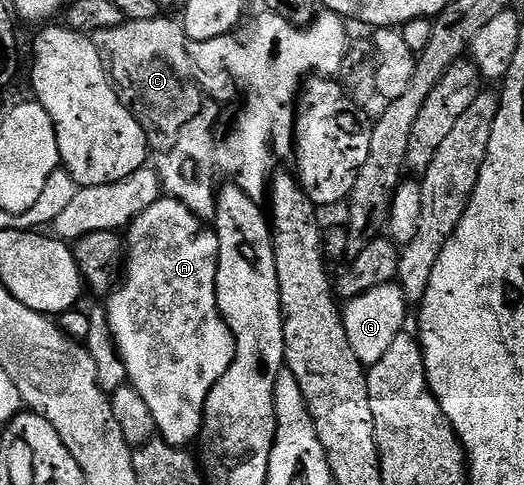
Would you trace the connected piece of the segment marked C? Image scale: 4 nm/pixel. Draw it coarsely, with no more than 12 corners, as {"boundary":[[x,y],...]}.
{"boundary":[[177,18],[93,32],[151,152],[202,112]]}

